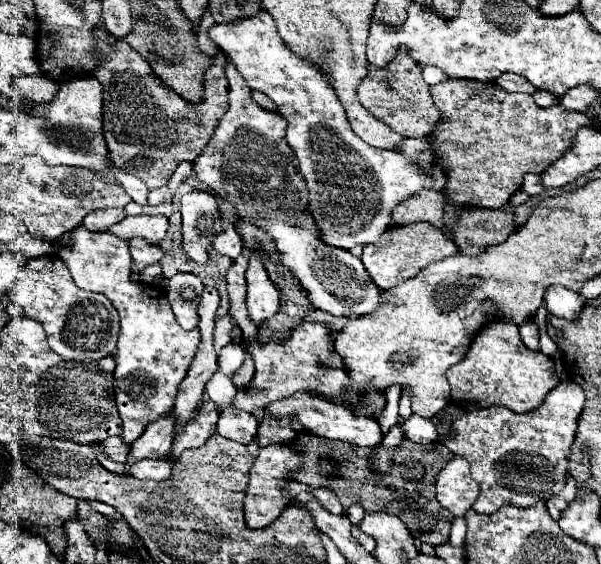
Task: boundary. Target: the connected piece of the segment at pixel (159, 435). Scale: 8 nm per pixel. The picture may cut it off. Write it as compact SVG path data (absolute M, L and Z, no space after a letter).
M172 414L158 418L152 422L144 434L132 444L132 450L128 454L128 466L132 462L142 460L144 456L168 456L172 446L172 434L174 434L174 418Z

